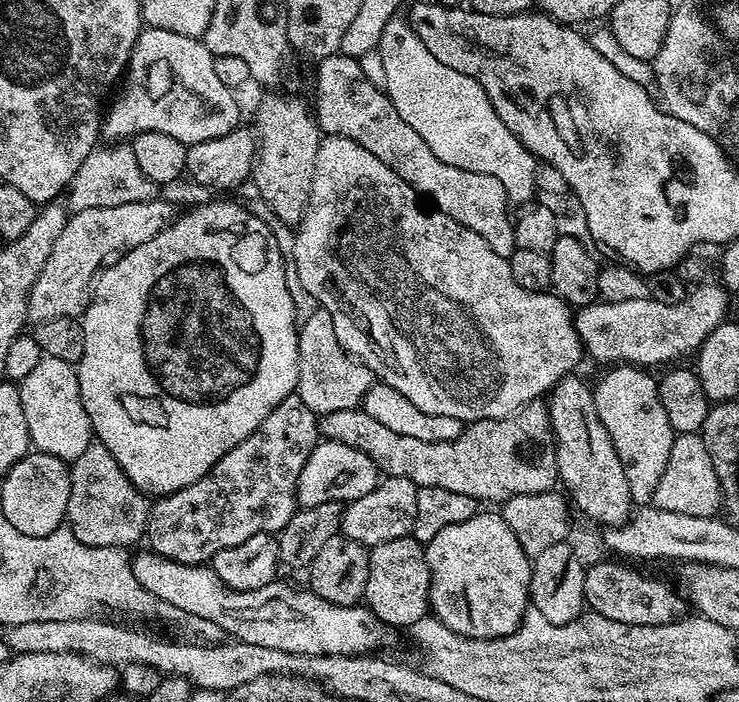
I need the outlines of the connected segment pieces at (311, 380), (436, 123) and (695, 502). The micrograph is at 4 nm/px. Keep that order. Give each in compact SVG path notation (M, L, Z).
M317 307L313 316L301 321L299 334L299 382L297 395L317 416L359 407L376 382L375 372L350 356L338 340L334 320L325 308Z
M397 18L386 22L386 30L382 30L378 51L382 58L382 66L386 70L386 82L383 89L387 92L394 110L398 110L402 122L406 122L406 126L411 126L420 135L422 142L426 142L426 146L430 146L432 153L438 158L446 158L446 162L456 162L456 158L460 154L460 144L464 144L464 142L478 144L478 146L482 144L484 152L488 152L488 134L492 130L494 132L494 134L490 134L492 148L488 152L490 175L498 178L498 182L502 182L502 186L508 192L508 199L513 205L527 205L532 200L530 199L532 191L534 191L533 196L537 191L536 167L538 167L538 161L532 153L526 150L526 146L518 137L510 134L510 130L506 130L506 126L498 118L488 95L482 90L482 86L478 82L474 82L474 78L470 78L458 70L450 70L450 66L442 66L438 62L438 58L434 58L434 54L430 54L430 50L426 50L426 46L422 46L418 34L414 34L412 25L408 23L407 19Z
M681 432L670 446L670 462L666 462L666 471L658 481L658 490L654 490L652 504L662 510L677 511L678 514L715 517L721 511L718 474L714 474L714 462L710 462L706 442L702 442L697 433Z

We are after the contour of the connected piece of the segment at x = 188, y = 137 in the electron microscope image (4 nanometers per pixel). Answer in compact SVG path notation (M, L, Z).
M145 27L132 47L132 57L128 59L126 69L127 80L128 84L123 86L122 92L103 117L102 136L105 141L118 142L131 139L138 133L158 132L191 146L222 138L222 134L230 134L241 123L238 102L232 97L235 96L233 89L222 86L214 74L212 52L206 50L204 43L197 37Z

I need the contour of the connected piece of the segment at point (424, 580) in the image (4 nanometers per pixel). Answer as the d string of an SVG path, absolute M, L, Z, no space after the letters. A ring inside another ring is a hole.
M410 534L394 538L394 542L382 542L370 549L363 603L382 623L393 629L411 629L413 624L429 615L429 590L428 553L425 545L418 543Z

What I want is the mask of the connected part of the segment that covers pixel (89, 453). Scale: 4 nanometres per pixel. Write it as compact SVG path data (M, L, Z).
M94 438L86 446L86 450L82 450L82 454L78 454L78 458L71 461L70 498L68 499L66 524L72 528L74 536L80 542L84 542L86 546L128 550L131 544L136 544L139 540L145 539L148 530L149 511L149 497L139 488L136 488L134 482L130 482L130 478L122 470L122 466L118 466L114 454L110 454L110 450L106 450L102 441Z

